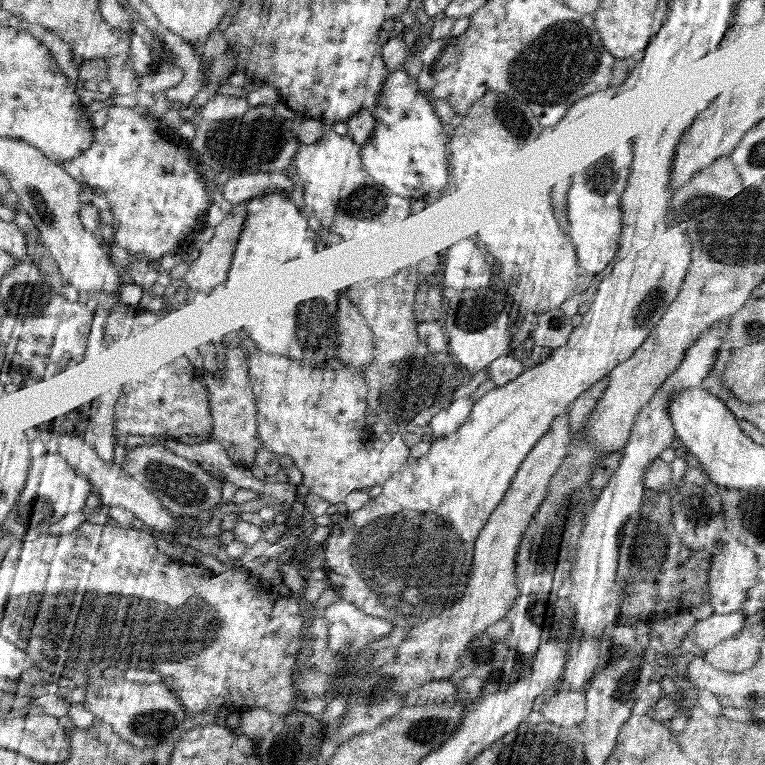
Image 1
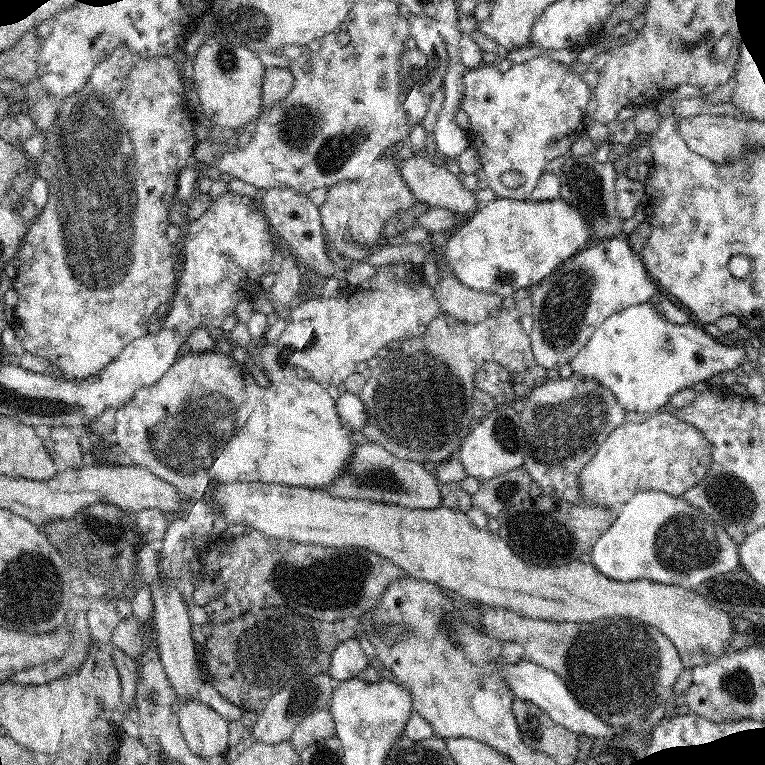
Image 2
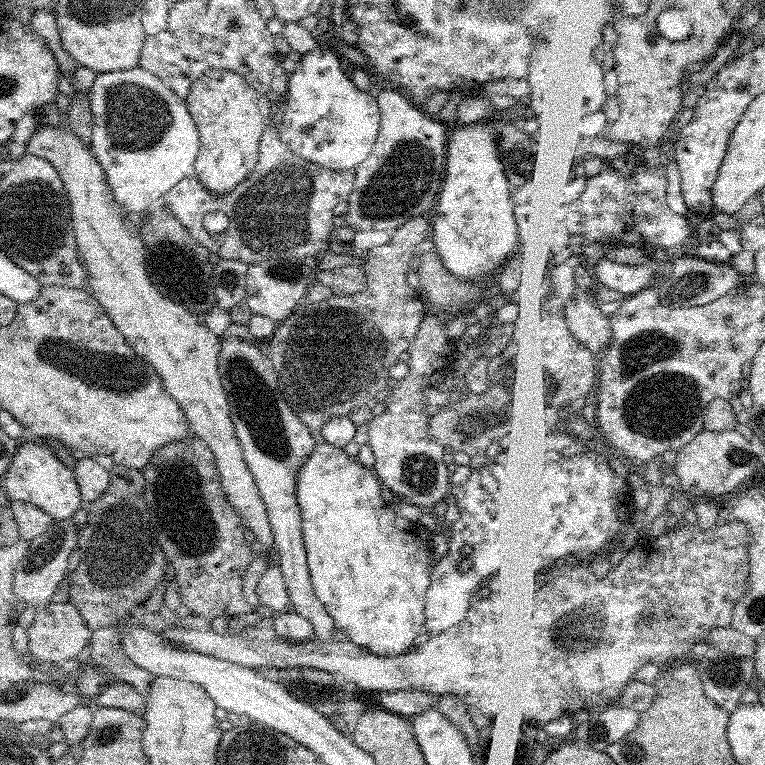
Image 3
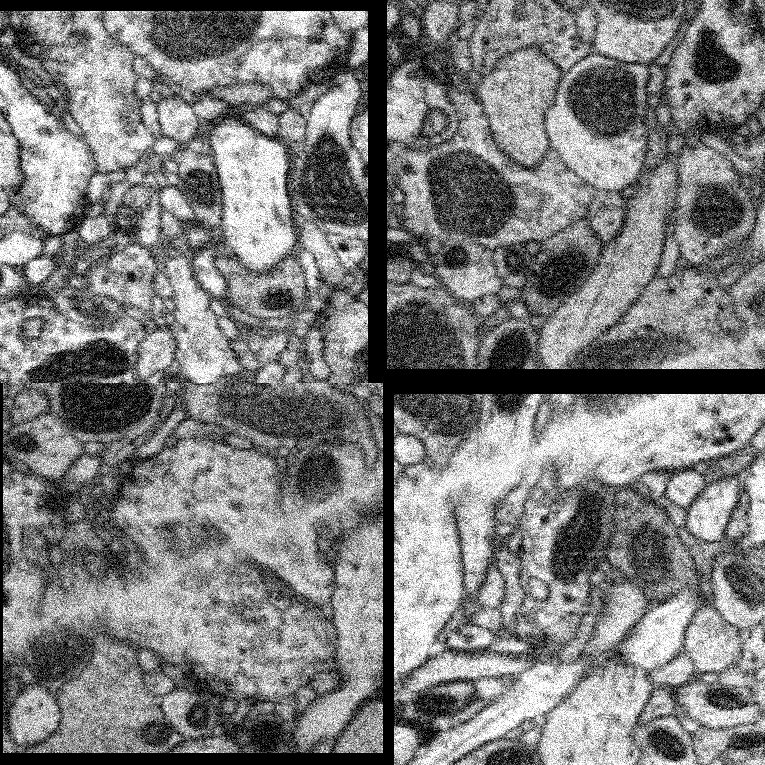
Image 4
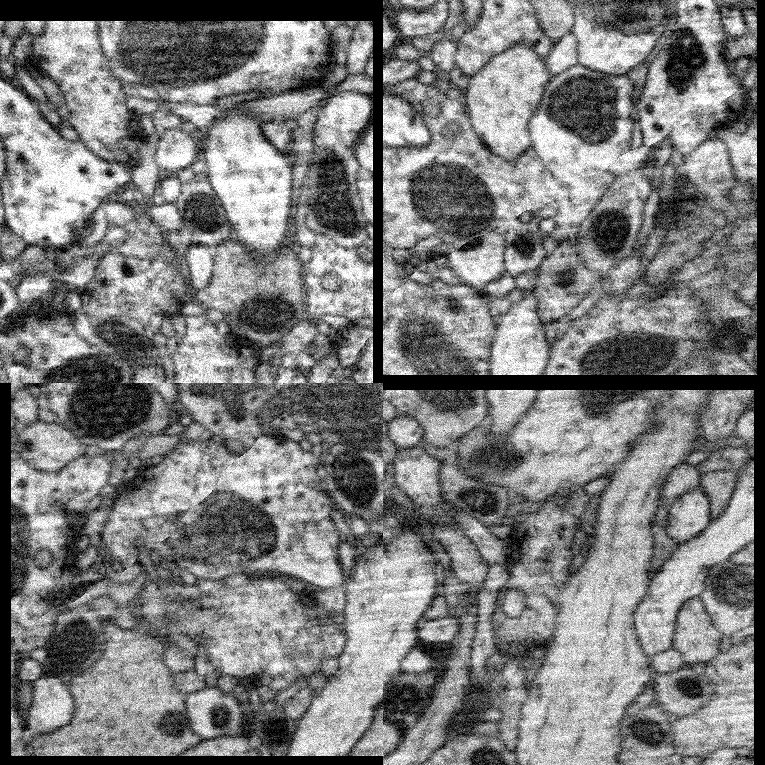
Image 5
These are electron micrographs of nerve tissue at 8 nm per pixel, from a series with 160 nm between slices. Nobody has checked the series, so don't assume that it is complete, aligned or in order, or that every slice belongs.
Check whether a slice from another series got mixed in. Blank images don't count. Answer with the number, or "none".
none

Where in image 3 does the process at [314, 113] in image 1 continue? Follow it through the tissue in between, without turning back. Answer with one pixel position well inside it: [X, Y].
[467, 3]

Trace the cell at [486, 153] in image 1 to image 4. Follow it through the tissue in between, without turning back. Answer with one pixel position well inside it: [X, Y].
[517, 97]

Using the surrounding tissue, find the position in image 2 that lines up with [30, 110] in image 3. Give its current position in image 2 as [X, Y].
[719, 642]

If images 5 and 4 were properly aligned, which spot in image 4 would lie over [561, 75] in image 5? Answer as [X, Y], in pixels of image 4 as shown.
[578, 62]

